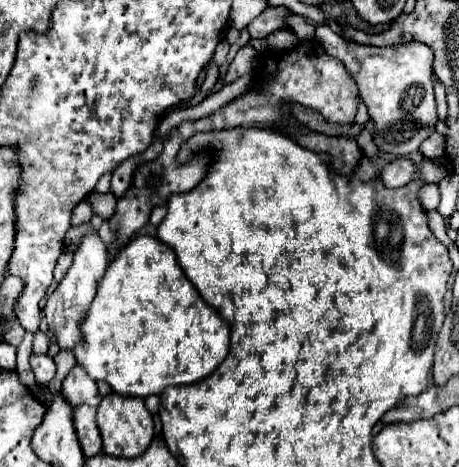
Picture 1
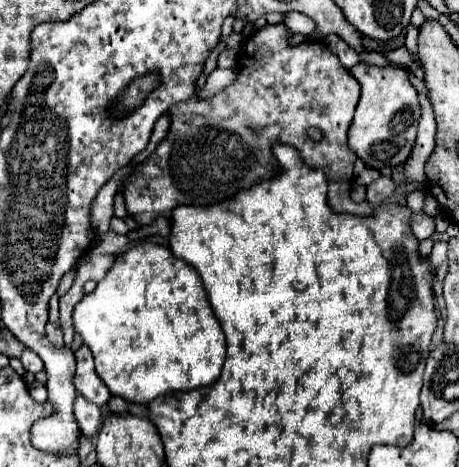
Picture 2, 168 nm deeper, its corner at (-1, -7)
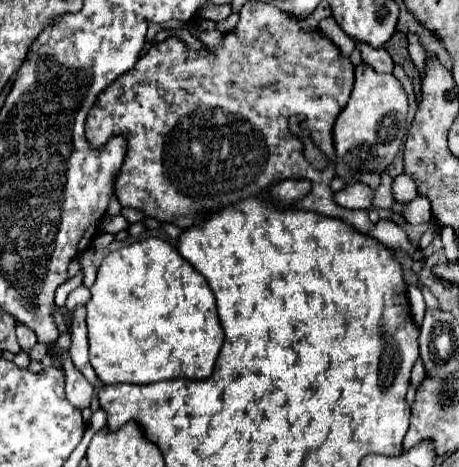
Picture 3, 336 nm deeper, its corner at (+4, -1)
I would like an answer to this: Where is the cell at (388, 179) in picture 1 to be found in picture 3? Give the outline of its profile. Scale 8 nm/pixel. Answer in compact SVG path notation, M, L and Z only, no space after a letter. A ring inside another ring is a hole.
M350 183L338 193L334 193L334 201L344 209L370 209L372 193L374 191L364 183Z

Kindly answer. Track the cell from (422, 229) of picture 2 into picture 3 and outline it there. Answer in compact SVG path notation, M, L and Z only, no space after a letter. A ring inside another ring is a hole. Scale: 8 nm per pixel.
M382 173L382 183L372 195L372 205L378 209L390 209L394 203L396 201L392 197L392 177L388 173Z

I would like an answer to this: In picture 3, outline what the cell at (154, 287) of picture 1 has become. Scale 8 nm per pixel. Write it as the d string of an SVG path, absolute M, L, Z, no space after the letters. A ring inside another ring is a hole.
M150 237L150 239L140 241L140 243L134 243L134 245L116 249L116 251L110 251L104 257L104 261L102 261L102 265L98 269L96 283L90 287L90 291L92 291L92 297L86 303L86 309L88 309L86 323L88 323L88 339L90 339L90 363L92 363L96 375L98 375L98 379L102 383L136 383L136 385L146 385L146 383L156 383L156 381L164 381L164 379L178 379L178 377L206 379L206 377L212 375L216 357L218 357L220 347L224 343L224 331L220 327L218 313L216 313L216 299L214 299L214 293L210 291L206 279L168 241Z

